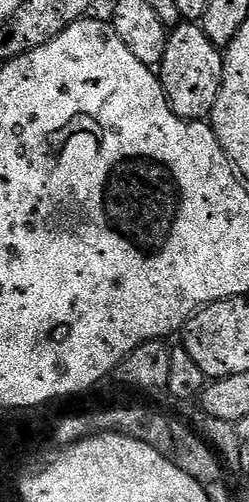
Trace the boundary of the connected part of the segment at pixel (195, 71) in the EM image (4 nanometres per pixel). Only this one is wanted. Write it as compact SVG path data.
M184 21L170 31L161 67L161 81L163 90L171 90L170 98L175 98L173 112L177 116L200 114L206 119L210 115L223 83L223 60L220 47L211 43L202 27L194 21Z

